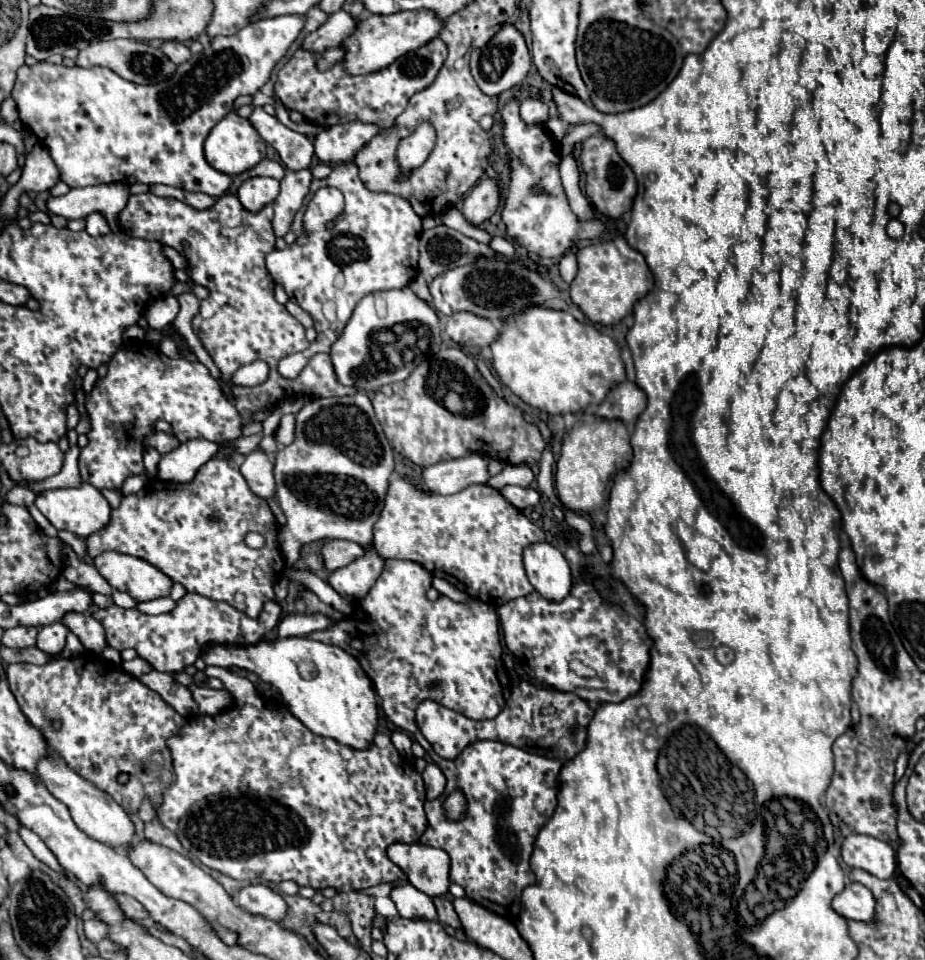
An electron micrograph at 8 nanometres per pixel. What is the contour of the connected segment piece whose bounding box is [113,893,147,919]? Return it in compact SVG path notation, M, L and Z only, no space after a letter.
M115 893L113 897L115 897L115 901L119 903L121 911L123 911L129 919L143 919L143 917L147 917L147 911L145 911L145 909L141 907L141 903L135 901L133 897L129 897L129 895L125 895L125 893Z

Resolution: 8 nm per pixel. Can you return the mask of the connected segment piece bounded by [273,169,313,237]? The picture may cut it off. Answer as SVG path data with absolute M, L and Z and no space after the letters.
M287 169L285 177L281 179L281 193L273 201L275 217L273 217L273 229L275 235L283 237L289 231L289 225L293 221L293 215L299 211L311 183L311 171L301 169L301 171L291 171Z

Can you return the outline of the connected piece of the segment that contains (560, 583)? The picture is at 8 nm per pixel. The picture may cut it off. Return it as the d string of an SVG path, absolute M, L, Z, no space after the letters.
M547 541L531 543L523 551L527 577L543 597L561 601L571 589L571 569L559 549Z

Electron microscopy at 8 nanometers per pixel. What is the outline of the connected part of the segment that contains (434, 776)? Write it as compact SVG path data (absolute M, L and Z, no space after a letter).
M429 763L425 767L425 771L421 773L421 777L425 781L425 789L427 789L427 799L429 801L433 801L433 799L437 799L437 797L443 795L447 779L443 777L443 771L435 763Z

